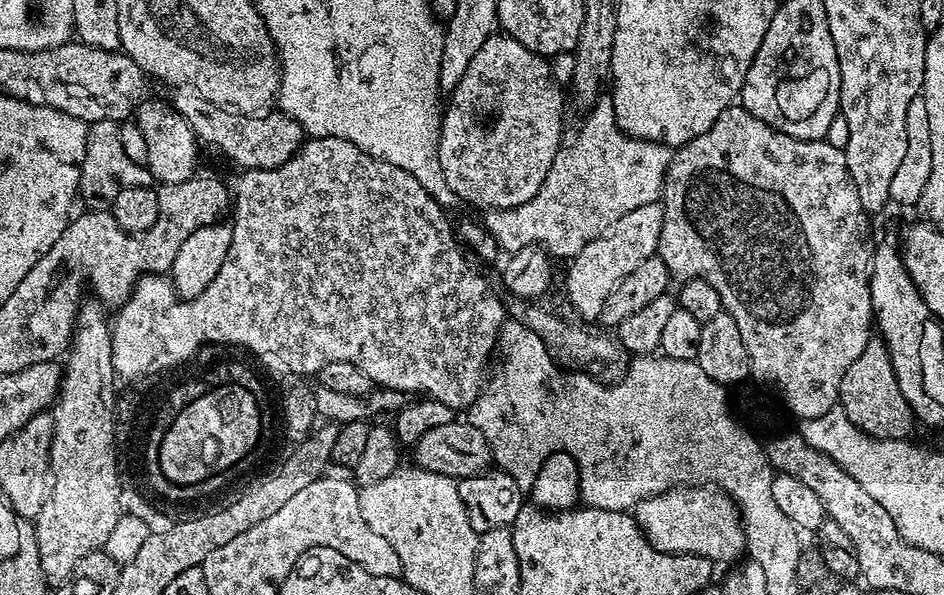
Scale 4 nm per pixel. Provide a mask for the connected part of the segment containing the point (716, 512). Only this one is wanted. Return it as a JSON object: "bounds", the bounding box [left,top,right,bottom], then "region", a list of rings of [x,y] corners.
{"bounds":[634,486,746,566],"region":[[[681,486],[652,495],[635,504],[634,517],[650,546],[663,552],[701,556],[716,566],[731,565],[746,552],[740,509],[727,492],[715,486]]]}

